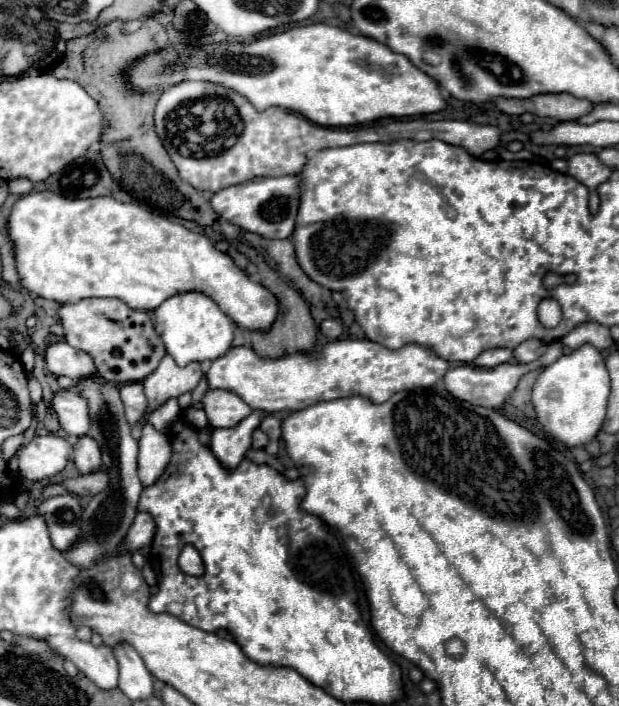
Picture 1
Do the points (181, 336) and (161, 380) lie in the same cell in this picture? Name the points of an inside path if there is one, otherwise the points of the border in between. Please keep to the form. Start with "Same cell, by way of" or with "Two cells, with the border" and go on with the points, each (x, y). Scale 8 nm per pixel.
Two cells, with the border (166, 354), (169, 354), (182, 367), (191, 365), (191, 362), (205, 364)

